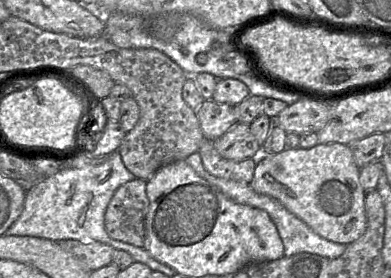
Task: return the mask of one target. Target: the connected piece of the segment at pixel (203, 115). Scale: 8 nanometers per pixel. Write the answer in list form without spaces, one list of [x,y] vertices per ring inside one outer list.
[[[204,100],[196,114],[204,138],[208,140],[216,140],[238,123],[234,106],[213,100]]]

